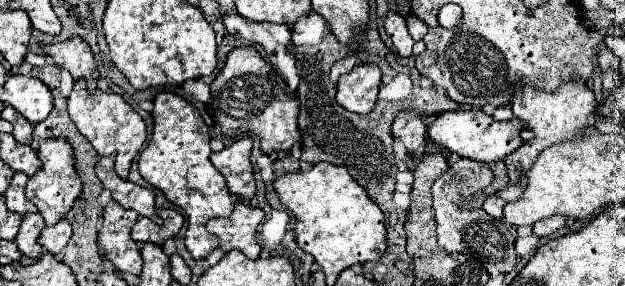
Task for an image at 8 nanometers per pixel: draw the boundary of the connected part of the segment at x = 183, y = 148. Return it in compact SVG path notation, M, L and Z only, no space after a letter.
M159 92L155 96L155 100L153 100L153 112L151 114L153 114L153 134L151 134L151 140L149 140L147 148L141 152L139 172L151 186L159 188L169 202L173 202L175 206L183 208L183 212L187 216L185 246L189 248L193 258L205 258L213 248L217 248L217 238L207 232L205 224L209 222L209 218L229 216L231 210L233 210L233 196L227 190L225 178L215 170L215 166L209 160L209 156L211 156L209 128L203 122L203 118L197 112L197 108L191 102L187 102L185 98L181 98L181 96L173 94L173 92Z

